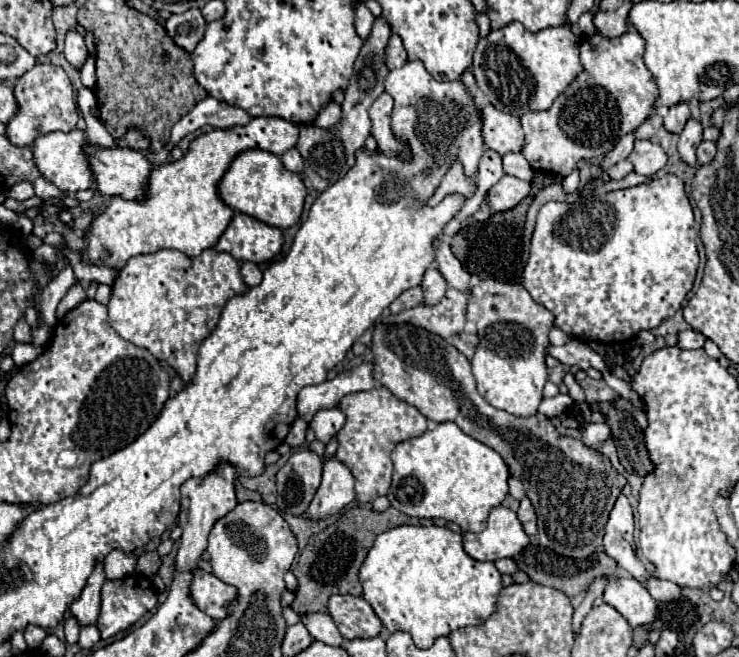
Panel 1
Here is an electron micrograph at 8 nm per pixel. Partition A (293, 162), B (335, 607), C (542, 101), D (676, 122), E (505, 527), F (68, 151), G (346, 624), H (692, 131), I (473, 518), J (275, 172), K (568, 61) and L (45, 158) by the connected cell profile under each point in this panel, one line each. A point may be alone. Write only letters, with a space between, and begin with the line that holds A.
A
B G
C K
D
E
F L
H
I
J

